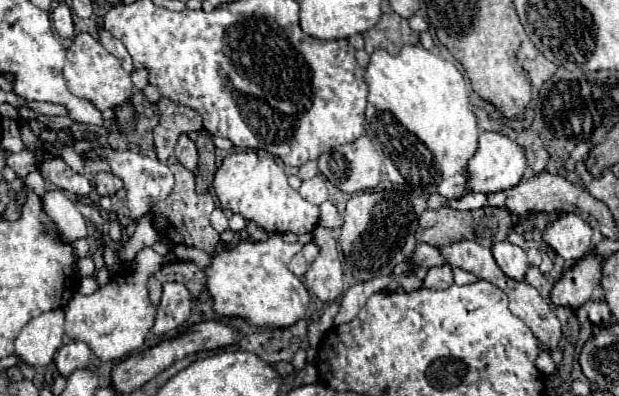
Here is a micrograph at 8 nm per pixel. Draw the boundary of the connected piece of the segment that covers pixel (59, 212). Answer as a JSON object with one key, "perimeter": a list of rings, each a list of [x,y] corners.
{"perimeter":[[[47,191],[43,197],[43,209],[65,241],[87,237],[87,225],[83,215],[63,191]]]}

